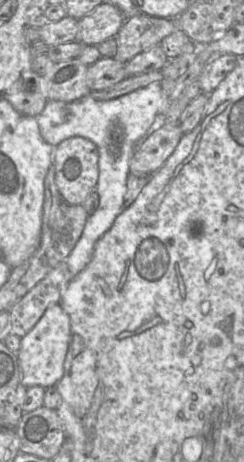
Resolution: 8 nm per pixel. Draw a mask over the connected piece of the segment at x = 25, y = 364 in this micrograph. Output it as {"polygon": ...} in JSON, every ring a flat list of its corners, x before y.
{"polygon":[[60,303,50,305,37,324,21,337,18,360,21,369,23,385,26,387,41,386,48,388,56,386,64,375,64,362,72,339,69,315]]}

